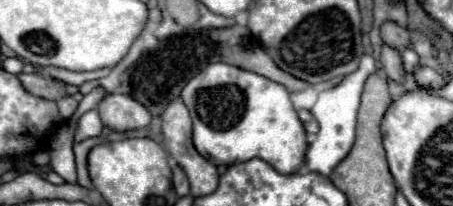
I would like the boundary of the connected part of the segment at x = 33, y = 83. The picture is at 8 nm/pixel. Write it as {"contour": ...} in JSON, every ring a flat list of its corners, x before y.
{"contour":[[18,73,16,75,18,81,24,85,24,89,28,89,28,93,32,93,34,97,42,97,42,99,48,99,48,101,56,101,60,97,64,97,64,85,60,83,54,83,54,81,48,81,36,73,30,73,30,75,24,75,24,73]]}

